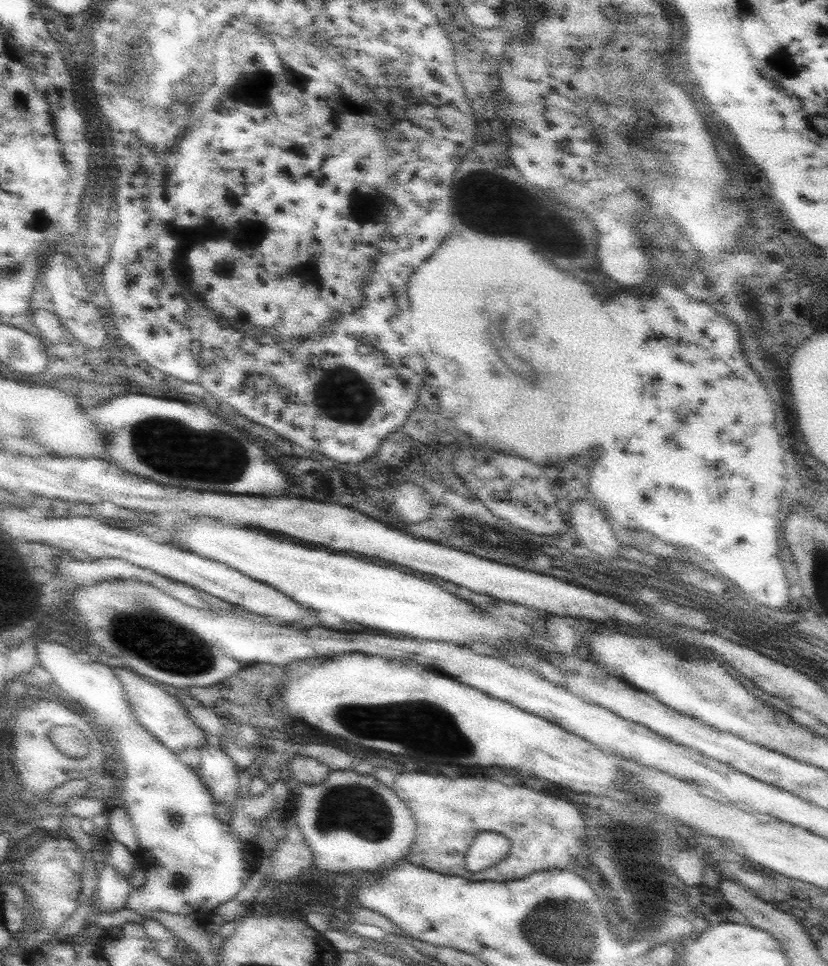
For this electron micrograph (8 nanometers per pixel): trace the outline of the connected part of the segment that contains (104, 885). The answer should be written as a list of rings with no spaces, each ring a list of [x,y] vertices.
[[[103,860],[101,862],[105,868],[103,872],[99,872],[99,880],[97,880],[97,912],[105,912],[105,914],[113,914],[117,910],[125,908],[125,902],[129,898],[129,894],[133,892],[133,886],[127,882],[129,878],[125,878],[121,872],[117,872],[117,868],[113,868],[111,862]]]

